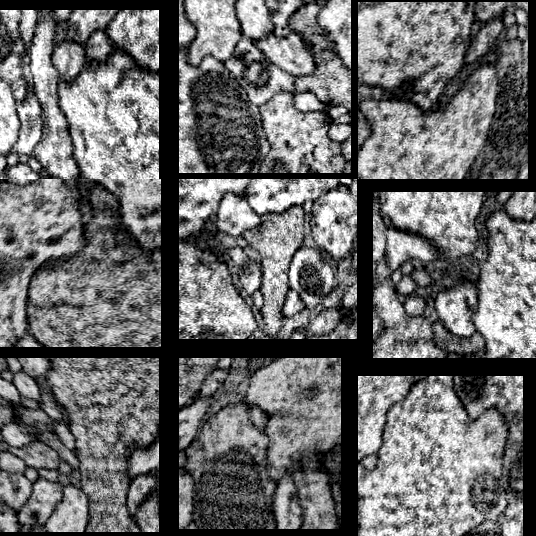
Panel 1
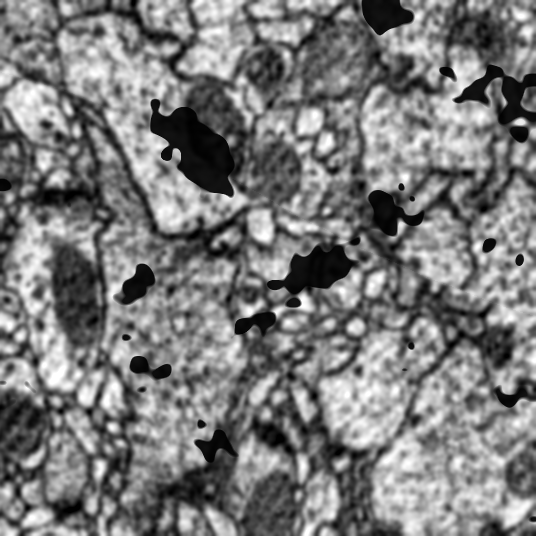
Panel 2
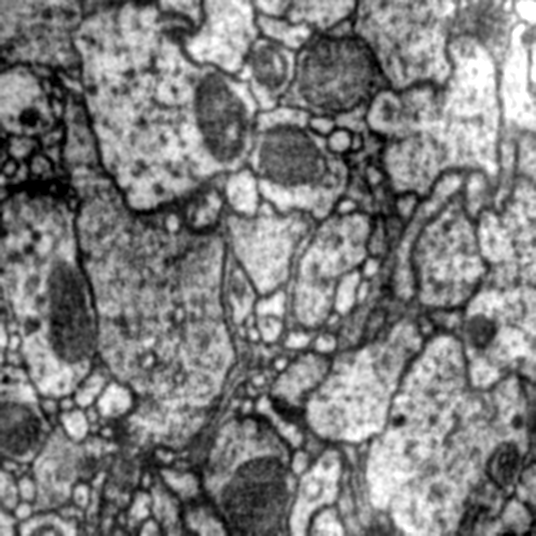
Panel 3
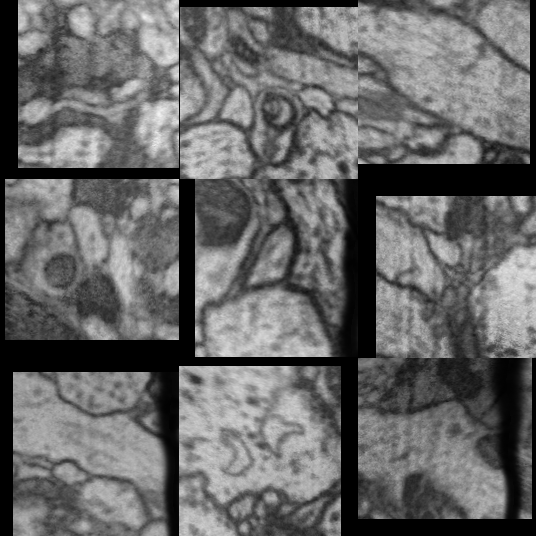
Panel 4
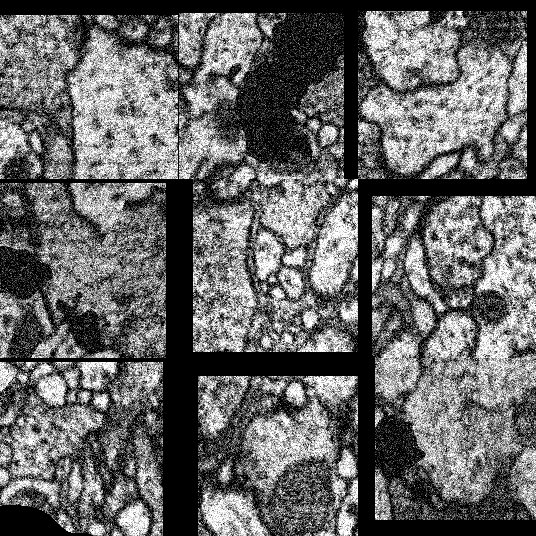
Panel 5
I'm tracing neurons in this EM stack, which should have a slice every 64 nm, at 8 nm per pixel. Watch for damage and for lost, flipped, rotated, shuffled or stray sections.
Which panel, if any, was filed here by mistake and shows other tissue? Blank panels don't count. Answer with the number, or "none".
4

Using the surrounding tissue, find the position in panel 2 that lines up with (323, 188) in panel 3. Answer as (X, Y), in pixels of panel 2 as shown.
(302, 198)

